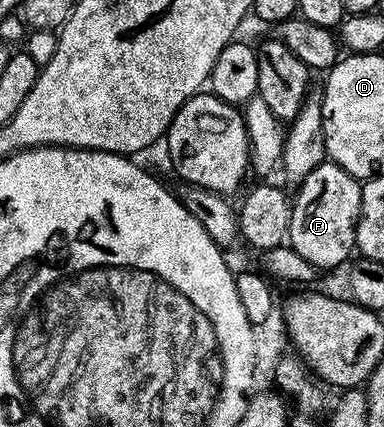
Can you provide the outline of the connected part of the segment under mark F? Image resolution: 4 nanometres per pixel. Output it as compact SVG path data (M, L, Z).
M328 159L313 167L313 171L309 171L309 175L305 175L305 179L298 182L297 189L299 194L294 194L291 207L289 244L297 251L297 255L301 255L301 259L309 259L309 263L313 263L316 270L335 269L350 255L351 249L353 253L356 248L355 226L359 223L363 186L356 177L349 175L349 171Z

